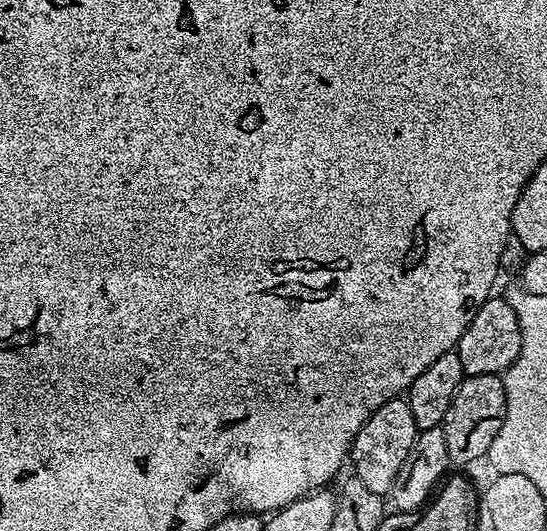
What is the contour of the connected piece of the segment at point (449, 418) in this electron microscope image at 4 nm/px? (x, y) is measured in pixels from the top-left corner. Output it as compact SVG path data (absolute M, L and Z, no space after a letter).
M466 375L462 384L444 413L442 432L448 445L448 457L451 464L474 463L477 459L485 460L490 454L492 441L500 433L506 416L506 385L502 375Z

